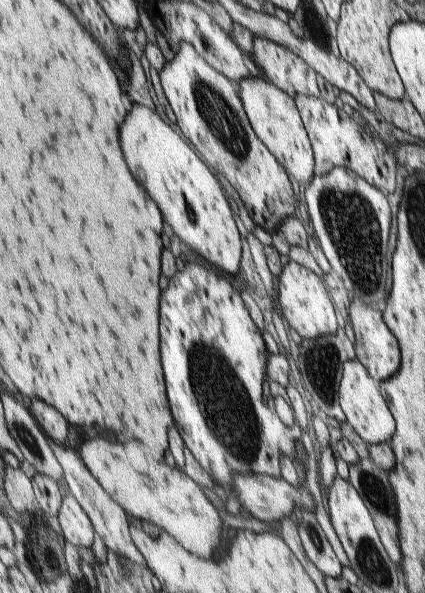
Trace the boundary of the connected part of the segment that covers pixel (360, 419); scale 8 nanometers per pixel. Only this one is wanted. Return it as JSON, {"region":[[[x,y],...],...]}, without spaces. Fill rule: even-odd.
{"region":[[[358,359],[343,363],[342,370],[342,380],[340,380],[340,388],[338,388],[338,402],[347,421],[366,444],[388,442],[390,436],[394,434],[394,418],[392,418],[390,409],[380,394],[378,382],[374,382],[374,377],[368,374],[367,368],[364,368]]]}

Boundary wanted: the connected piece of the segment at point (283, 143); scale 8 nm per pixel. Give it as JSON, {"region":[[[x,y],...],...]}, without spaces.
{"region":[[[250,76],[239,83],[240,100],[256,136],[290,174],[290,178],[296,178],[299,184],[307,186],[314,178],[314,158],[310,139],[302,126],[294,98],[264,78]]]}

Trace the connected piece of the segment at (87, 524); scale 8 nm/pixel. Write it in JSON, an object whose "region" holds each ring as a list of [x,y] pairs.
{"region":[[[70,490],[64,499],[64,506],[59,516],[65,537],[74,546],[92,548],[96,540],[96,528],[88,512]]]}

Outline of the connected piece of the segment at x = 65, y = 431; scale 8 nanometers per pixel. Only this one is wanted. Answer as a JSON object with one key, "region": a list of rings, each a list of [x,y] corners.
{"region":[[[32,399],[31,410],[47,435],[61,445],[68,445],[70,422],[66,416],[45,400]]]}

